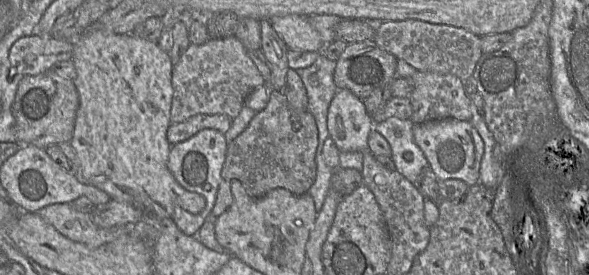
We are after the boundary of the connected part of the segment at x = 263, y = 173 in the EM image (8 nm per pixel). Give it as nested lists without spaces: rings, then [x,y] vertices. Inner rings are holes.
[[[271,90],[267,106],[257,112],[246,129],[228,145],[216,202],[210,214],[213,217],[219,217],[230,208],[234,201],[231,192],[231,183],[234,180],[241,182],[247,194],[254,198],[262,197],[276,188],[286,189],[294,195],[308,193],[317,174],[316,151],[318,142],[318,127],[312,113],[309,110],[292,108],[283,92]],[[294,121],[299,121],[301,124],[298,130],[293,128]]]

